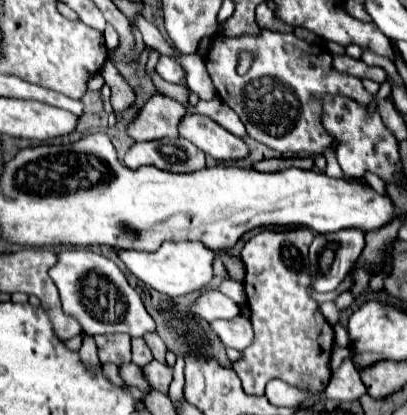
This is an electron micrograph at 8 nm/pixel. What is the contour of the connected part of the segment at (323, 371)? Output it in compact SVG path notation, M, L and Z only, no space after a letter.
M295 228L295 230L261 230L251 240L245 242L241 250L241 260L245 262L247 276L245 276L245 294L251 308L251 324L255 332L255 340L249 348L243 350L245 358L239 362L233 362L233 370L243 382L243 388L247 394L263 394L265 384L271 378L281 378L293 386L307 388L313 392L323 392L331 372L329 372L329 356L333 346L333 328L331 324L321 316L317 302L307 294L307 288L311 286L309 276L309 260L307 250L313 240L313 232L309 228Z

